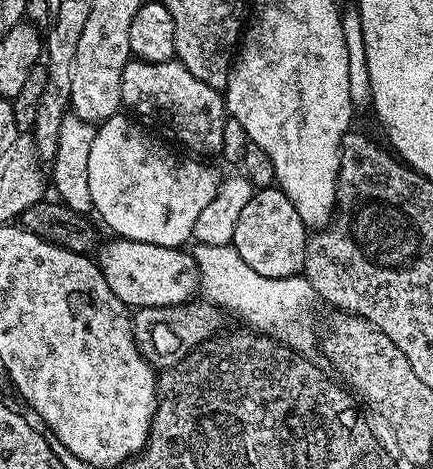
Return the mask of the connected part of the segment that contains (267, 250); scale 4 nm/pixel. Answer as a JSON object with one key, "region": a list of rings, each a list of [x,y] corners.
{"region":[[[272,186],[252,191],[245,210],[237,217],[231,244],[245,258],[249,270],[257,270],[265,278],[289,278],[303,271],[308,239],[308,225],[297,214],[293,202],[289,202],[282,188]]]}

